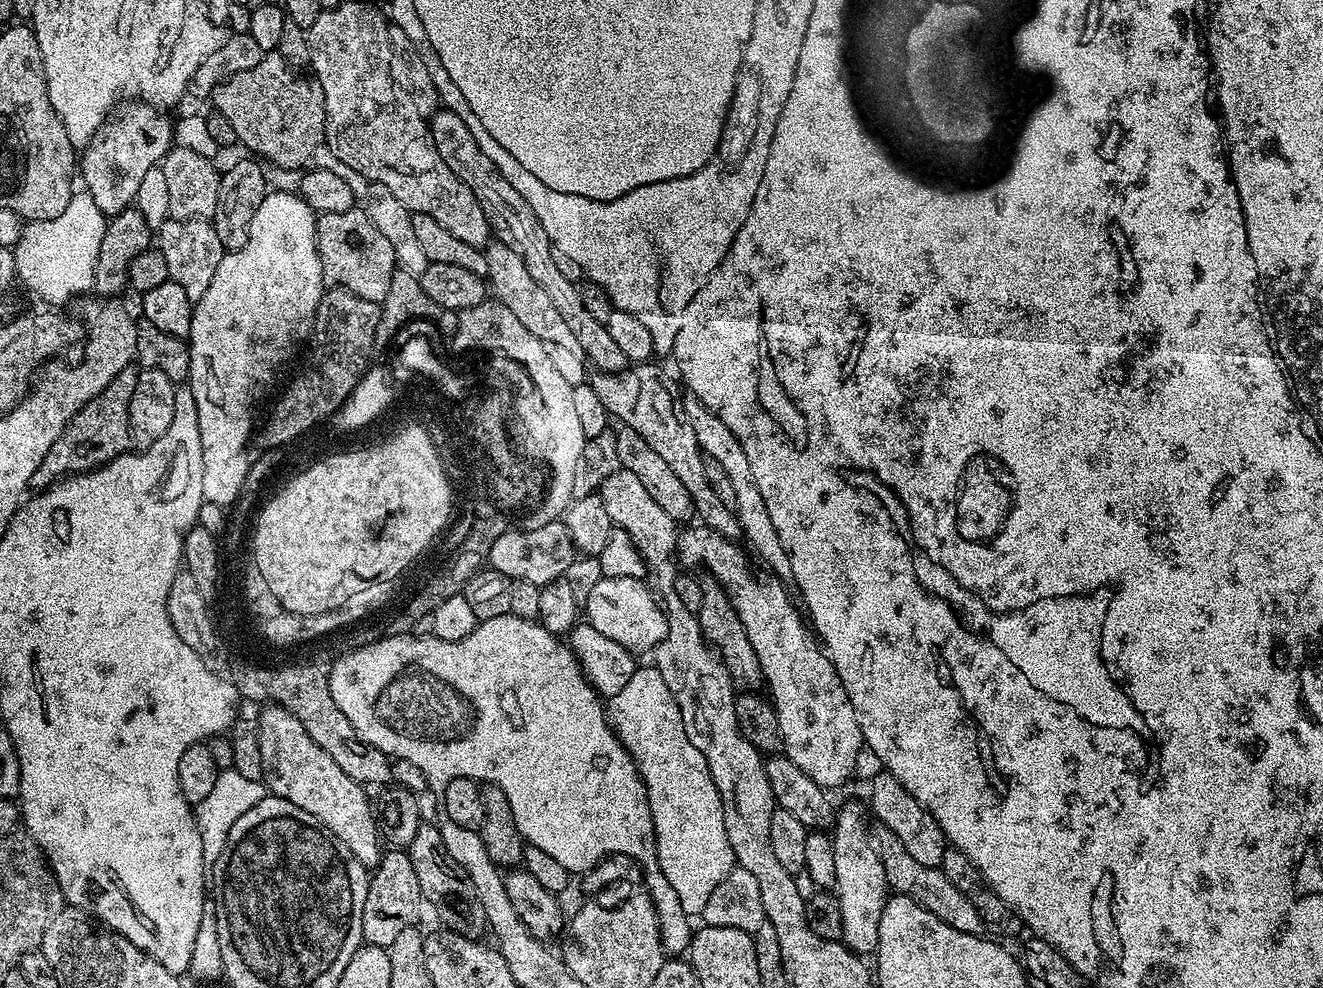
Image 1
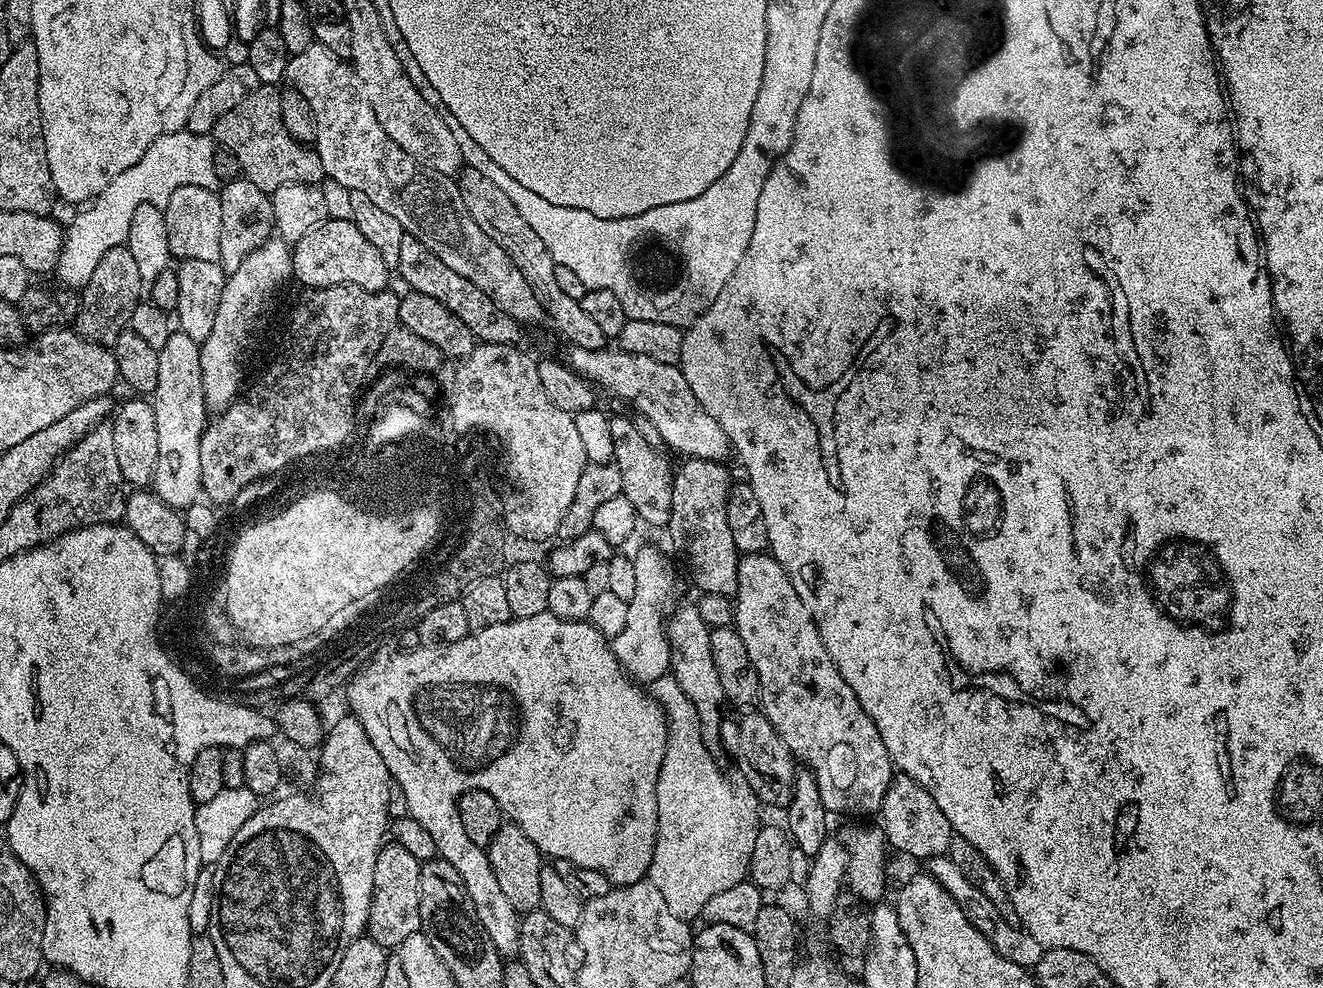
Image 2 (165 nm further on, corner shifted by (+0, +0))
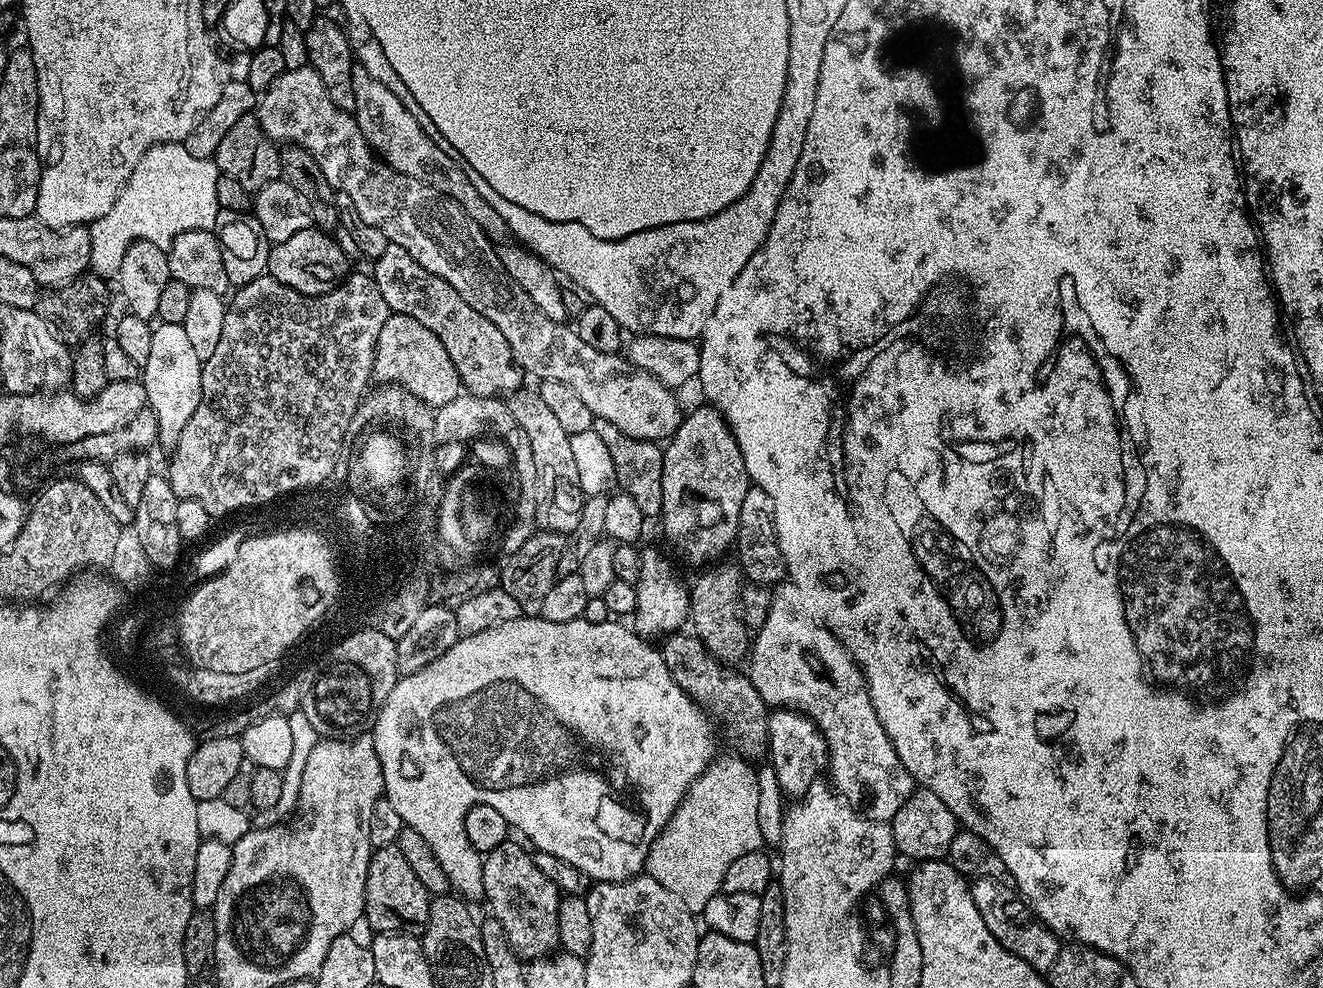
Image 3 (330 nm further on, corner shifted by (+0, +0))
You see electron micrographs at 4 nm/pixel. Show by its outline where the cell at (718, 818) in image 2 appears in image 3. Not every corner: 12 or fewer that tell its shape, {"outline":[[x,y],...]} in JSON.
{"outline":[[717,755],[648,851],[646,874],[703,913],[759,852],[757,769]]}

